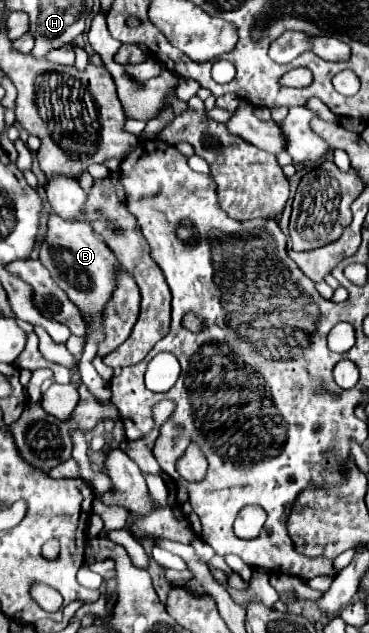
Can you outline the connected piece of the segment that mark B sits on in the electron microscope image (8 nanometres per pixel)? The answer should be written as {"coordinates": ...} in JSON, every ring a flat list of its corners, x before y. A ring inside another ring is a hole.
{"coordinates":[[50,215,46,245,40,247,40,261,44,263,44,267,48,271,52,271,52,279,78,305,78,309,82,311,82,319,88,325,86,347,84,347,84,353,82,353,82,357,78,361,82,383,88,385,88,389,92,391,92,395,100,403,112,405,110,403,110,397,112,397,110,395,110,387,96,373,96,369,92,365,92,359,98,355,98,345,104,339,104,329,102,329,104,307,106,307,108,299,112,297,112,291,116,287,116,277,118,277,120,271,124,271,124,267,120,265,120,261,116,259,112,249,100,237,96,237,96,233,92,231,90,223,84,223,84,221,64,221,58,215]]}

